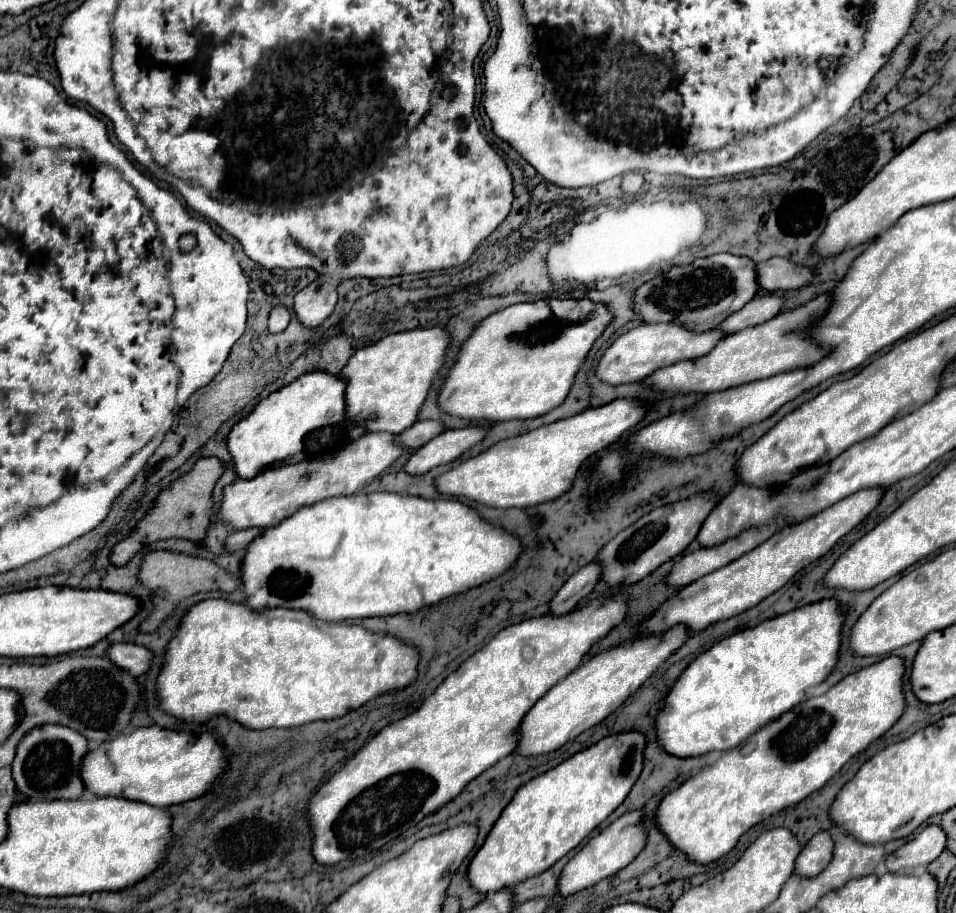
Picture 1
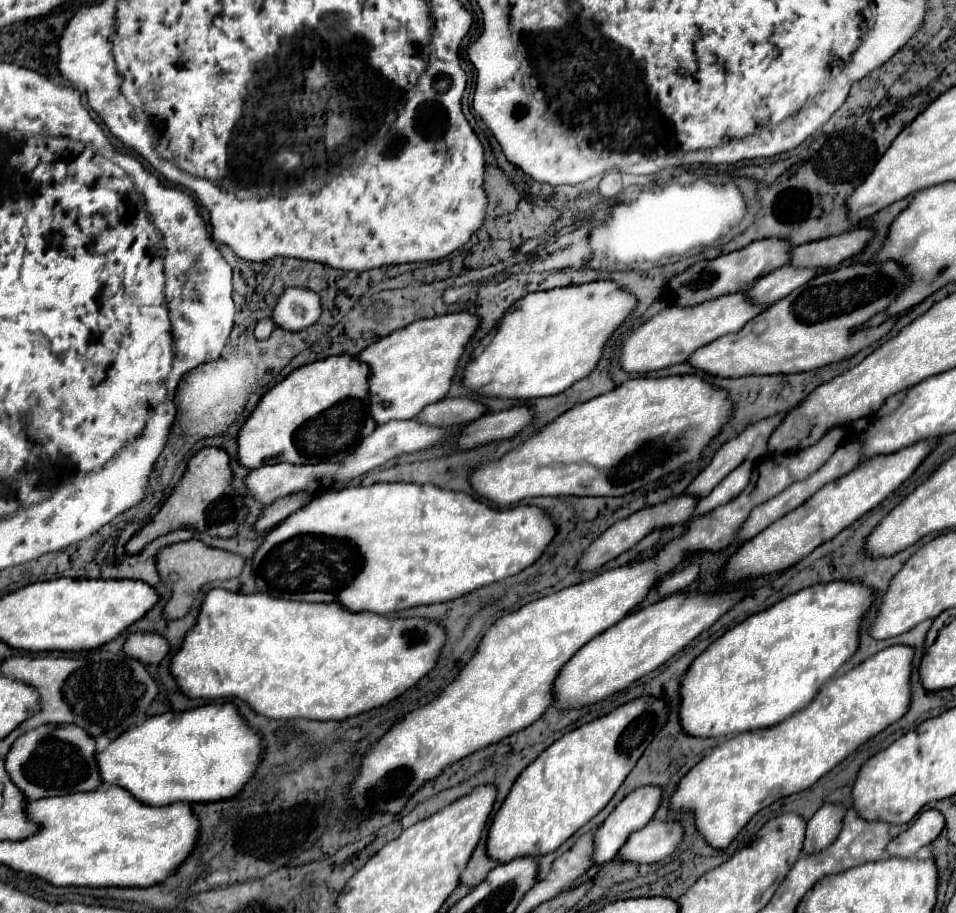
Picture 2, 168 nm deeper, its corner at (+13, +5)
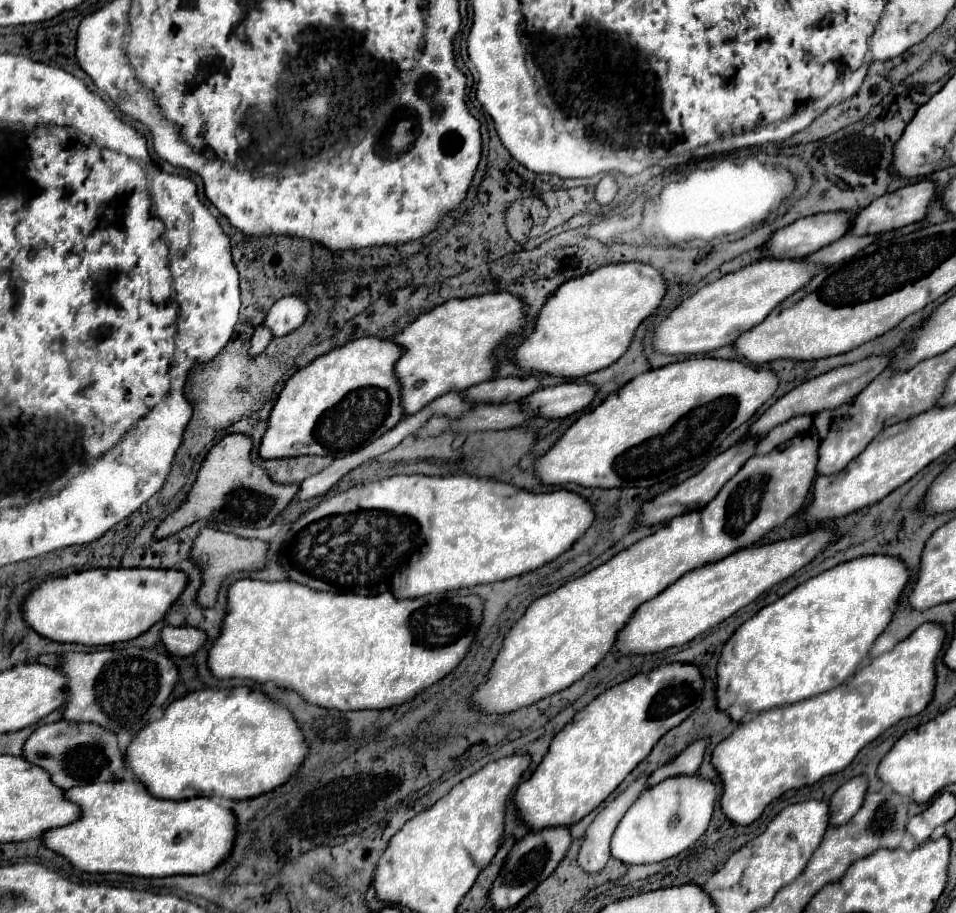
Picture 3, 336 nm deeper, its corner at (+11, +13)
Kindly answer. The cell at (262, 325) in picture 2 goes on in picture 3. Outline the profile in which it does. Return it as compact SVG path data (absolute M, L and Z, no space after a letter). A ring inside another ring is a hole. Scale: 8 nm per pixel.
M258 326L254 336L252 336L252 342L250 342L250 354L252 356L262 354L268 348L270 340L272 340L272 332L268 328L264 328L264 326Z

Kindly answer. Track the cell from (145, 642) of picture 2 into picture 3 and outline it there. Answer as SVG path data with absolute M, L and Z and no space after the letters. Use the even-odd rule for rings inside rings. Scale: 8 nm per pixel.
M164 626L162 630L162 642L172 656L190 656L188 652L198 652L206 644L206 640L208 634L192 626Z

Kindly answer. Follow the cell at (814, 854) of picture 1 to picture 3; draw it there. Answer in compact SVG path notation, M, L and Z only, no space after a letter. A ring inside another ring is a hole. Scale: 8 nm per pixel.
M856 776L842 784L836 794L830 800L830 824L840 826L860 810L864 802L864 794L868 790L868 778L866 776Z

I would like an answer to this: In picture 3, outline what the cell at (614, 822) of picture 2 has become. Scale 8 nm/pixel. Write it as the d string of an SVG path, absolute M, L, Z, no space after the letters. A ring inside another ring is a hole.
M700 738L696 742L692 742L684 752L680 752L672 762L660 766L648 780L648 786L654 786L670 776L680 776L680 774L694 774L700 766L700 762L704 760L704 752L708 748L708 738Z

